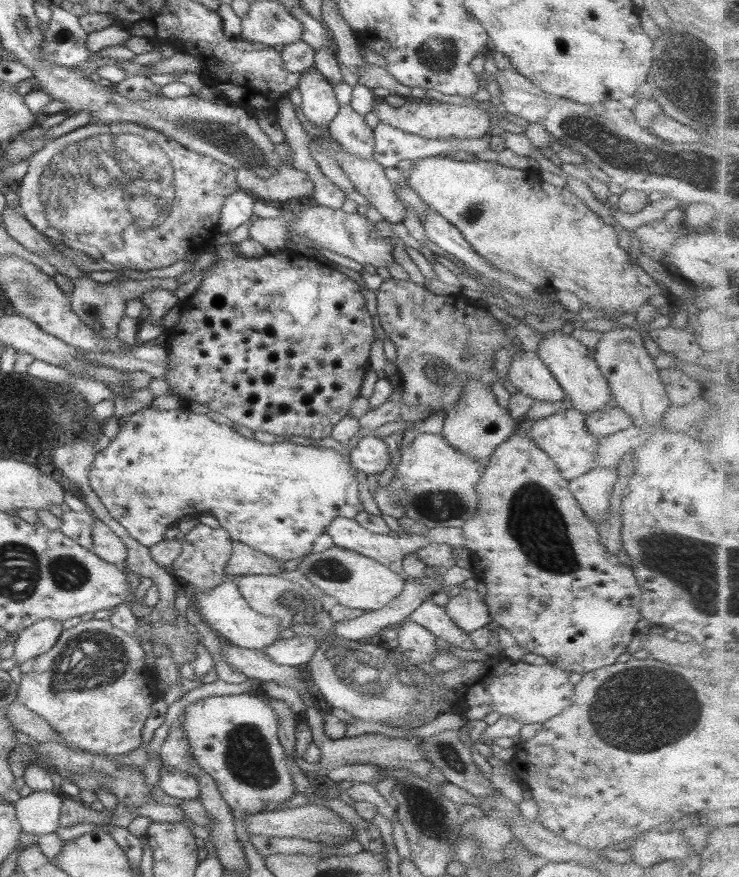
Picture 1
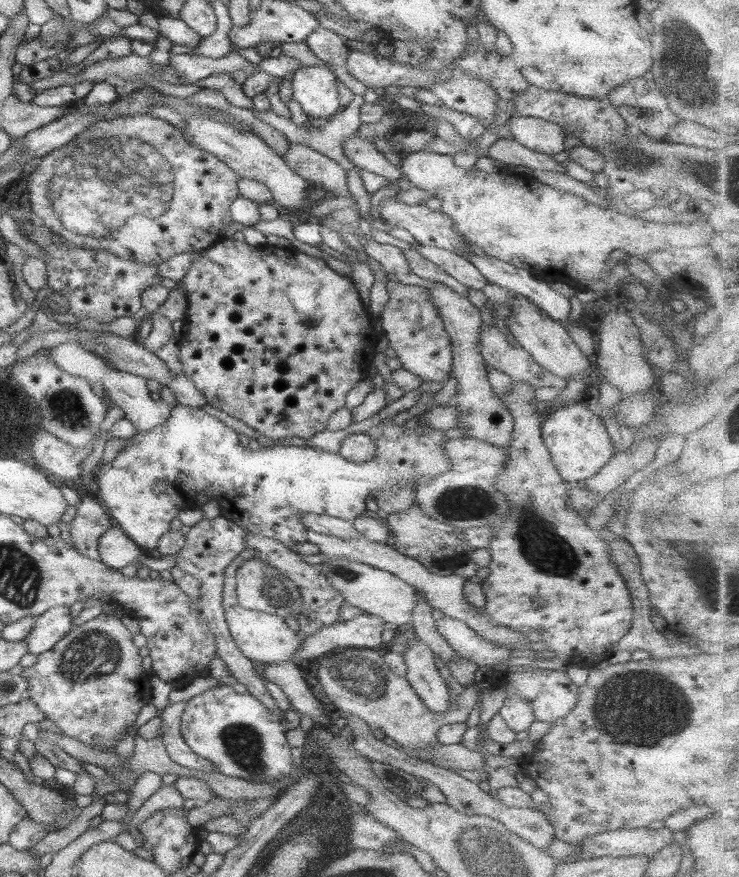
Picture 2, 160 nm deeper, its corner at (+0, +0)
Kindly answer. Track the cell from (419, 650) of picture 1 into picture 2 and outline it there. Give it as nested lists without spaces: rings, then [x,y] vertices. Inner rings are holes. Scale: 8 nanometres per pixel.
[[[416,636],[406,645],[408,649],[402,653],[407,666],[405,677],[432,712],[446,712],[453,704],[435,665],[436,654]]]

